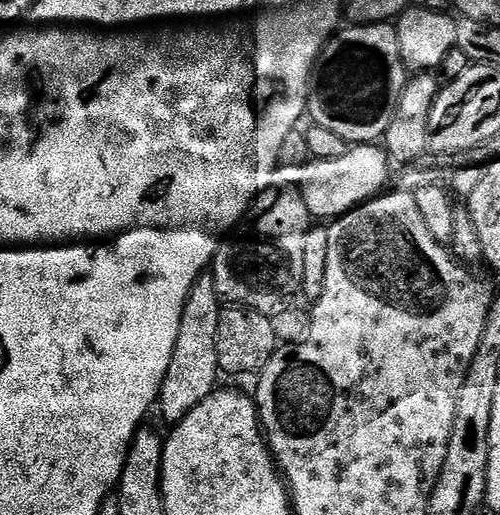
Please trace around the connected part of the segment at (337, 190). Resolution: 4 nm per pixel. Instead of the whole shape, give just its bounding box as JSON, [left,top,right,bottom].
[299,144,391,219]

